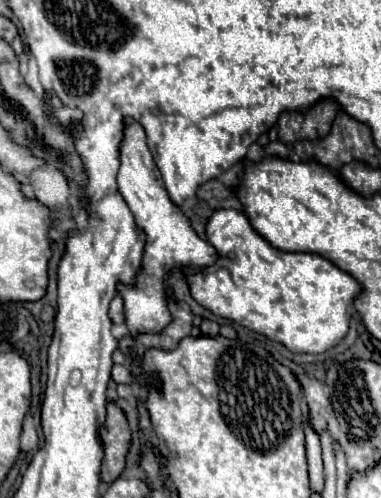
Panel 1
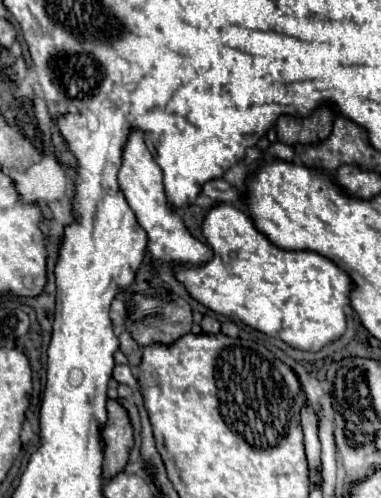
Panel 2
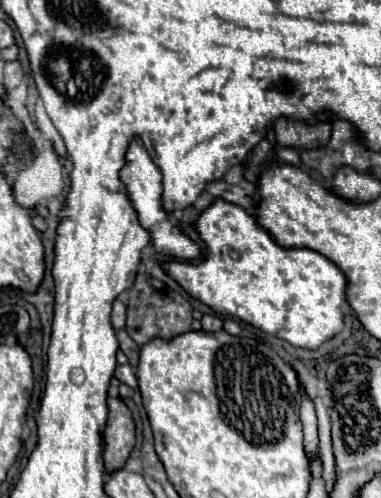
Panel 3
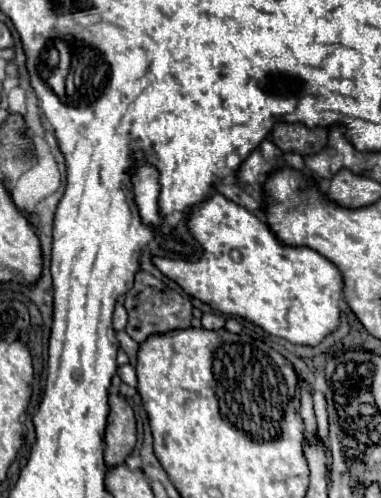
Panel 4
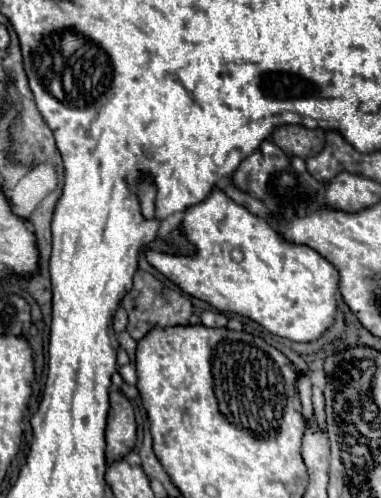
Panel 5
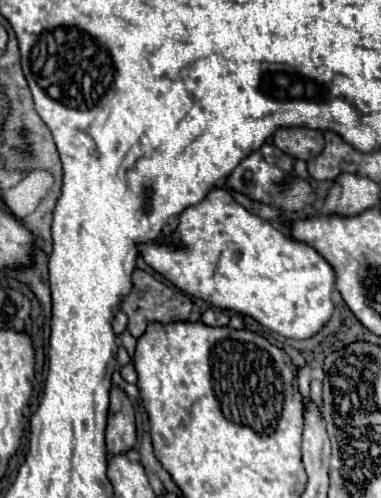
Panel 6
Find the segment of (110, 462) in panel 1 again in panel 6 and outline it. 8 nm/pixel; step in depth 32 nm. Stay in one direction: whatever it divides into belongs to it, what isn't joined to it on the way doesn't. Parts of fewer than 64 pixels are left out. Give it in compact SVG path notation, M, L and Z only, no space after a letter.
M120 388L110 390L110 412L106 426L106 446L110 454L128 452L136 442L134 408Z

